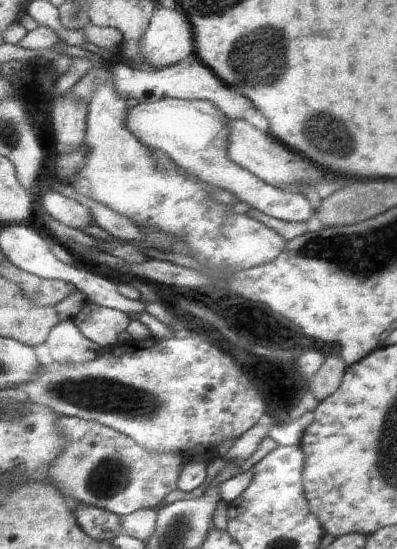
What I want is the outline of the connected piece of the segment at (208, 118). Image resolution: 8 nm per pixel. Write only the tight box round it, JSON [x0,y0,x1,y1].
[126,98,315,222]

